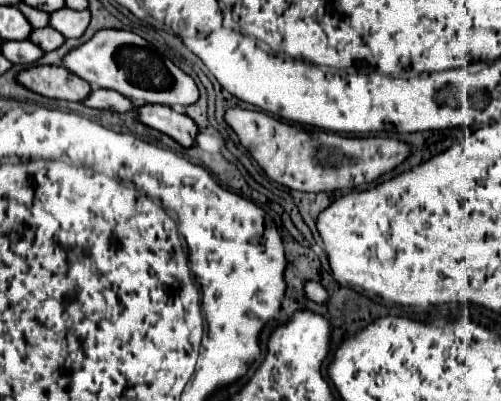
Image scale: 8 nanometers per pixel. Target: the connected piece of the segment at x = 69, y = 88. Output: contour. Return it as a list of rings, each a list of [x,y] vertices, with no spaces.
[[[35,66],[19,74],[19,82],[47,98],[81,102],[91,94],[91,86],[63,66]]]

